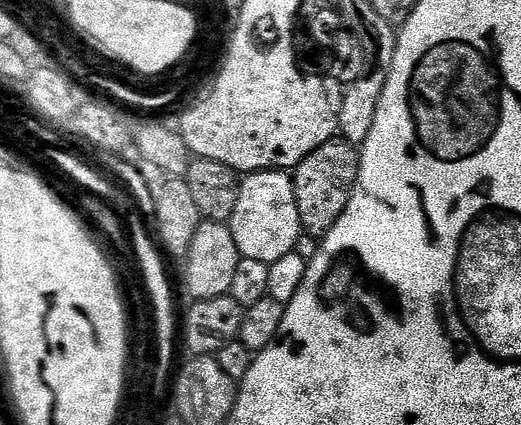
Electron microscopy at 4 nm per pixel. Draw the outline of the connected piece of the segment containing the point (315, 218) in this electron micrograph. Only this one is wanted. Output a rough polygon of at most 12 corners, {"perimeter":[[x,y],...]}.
{"perimeter":[[333,138],[292,172],[301,229],[344,212],[359,151]]}

